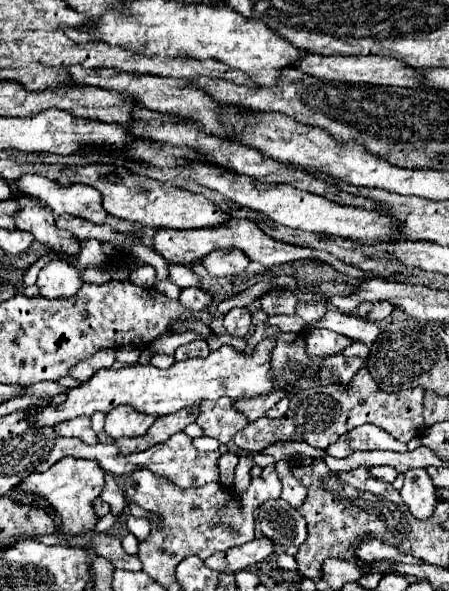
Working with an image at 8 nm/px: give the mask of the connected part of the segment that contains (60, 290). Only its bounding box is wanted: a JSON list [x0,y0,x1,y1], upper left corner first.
[36,259,82,299]

